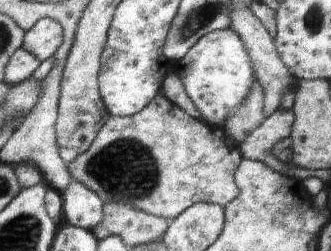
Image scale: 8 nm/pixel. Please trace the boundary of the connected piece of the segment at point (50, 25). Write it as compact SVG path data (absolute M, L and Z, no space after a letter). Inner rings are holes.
M43 17L26 31L22 49L30 51L41 63L57 52L61 42L63 42L63 26L55 19Z

